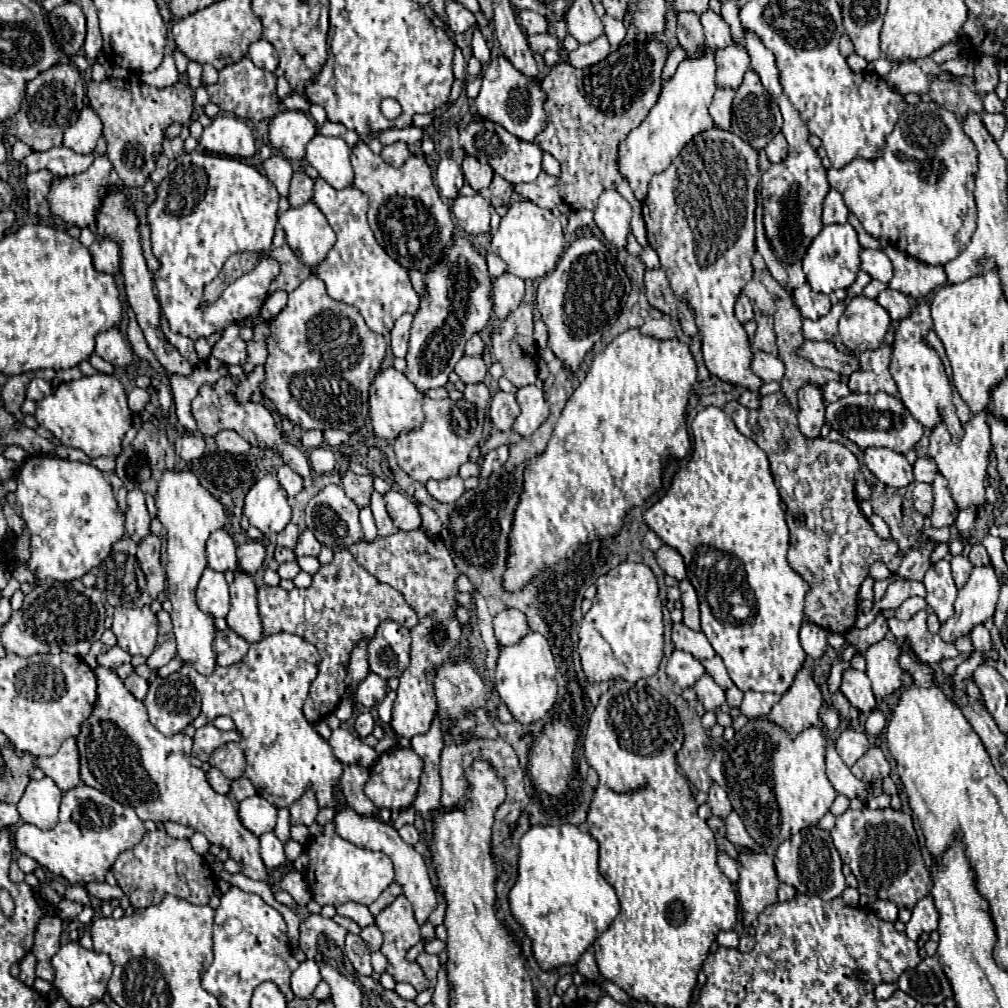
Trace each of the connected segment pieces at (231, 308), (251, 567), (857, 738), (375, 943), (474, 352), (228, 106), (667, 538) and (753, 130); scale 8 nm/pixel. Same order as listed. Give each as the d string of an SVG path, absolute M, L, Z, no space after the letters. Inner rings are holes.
M194 150L176 158L176 168L184 168L184 164L192 164L192 168L204 172L204 180L208 180L204 184L204 196L196 200L192 212L168 212L164 208L164 188L160 188L150 208L152 212L148 212L148 222L152 230L152 252L162 264L154 274L162 314L168 318L172 332L198 340L260 312L266 290L280 272L278 260L266 252L272 248L280 194L266 176L236 158ZM246 250L264 250L254 270L234 280L214 302L204 302L204 286L218 276L232 254Z
M250 540L250 542L244 542L242 546L238 546L236 556L238 556L238 570L242 568L242 572L246 572L246 574L256 574L264 564L266 548L262 542Z
M844 730L838 740L836 740L836 750L838 756L842 758L842 762L852 768L856 764L856 760L870 748L868 738L864 732L856 732L856 730Z
M374 924L368 926L368 928L364 928L364 930L360 932L360 936L364 938L364 942L366 942L366 946L368 946L370 952L380 950L380 946L382 946L382 932L380 932Z
M474 334L474 336L466 342L464 354L466 354L466 356L482 356L482 352L484 352L484 342L482 342L482 338L480 338L478 334Z
M242 58L236 64L230 64L220 70L220 78L216 84L206 86L210 94L210 102L220 106L222 112L236 114L248 120L268 120L280 112L280 98L276 94L276 74L252 64L252 60Z
M708 406L702 412L698 412L691 424L691 432L694 444L690 462L676 472L676 478L672 480L666 496L660 502L656 502L650 510L644 512L644 520L662 538L664 544L672 546L674 550L678 550L684 556L686 570L688 570L688 580L696 588L698 600L700 600L702 632L708 636L708 640L710 640L712 648L716 650L716 654L724 660L726 670L728 670L732 682L742 692L756 690L756 692L778 692L778 694L784 694L792 686L794 676L798 674L798 670L802 668L802 664L806 660L806 652L802 650L802 646L798 642L798 632L800 632L800 626L802 626L802 620L804 620L804 598L808 594L808 584L802 580L802 576L798 572L794 572L790 568L788 558L786 558L786 552L788 552L788 546L790 546L790 532L788 532L788 526L786 526L786 506L784 506L784 502L780 498L780 492L778 492L778 488L774 484L766 452L752 438L740 434L736 430L736 426L732 424L732 420L724 414L722 408Z
M748 70L744 76L744 82L736 90L734 104L732 104L732 132L746 140L754 150L764 148L772 136L776 136L782 128L782 114L778 104L772 100L772 96L764 90L760 76L754 70Z

